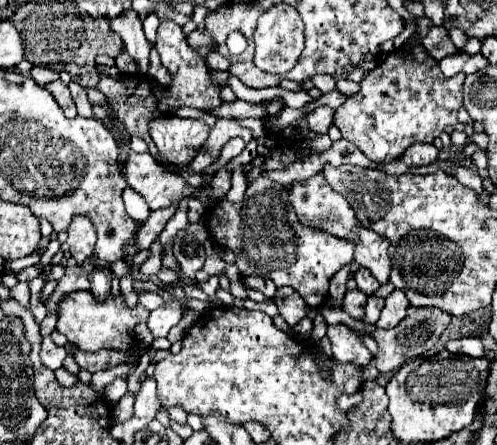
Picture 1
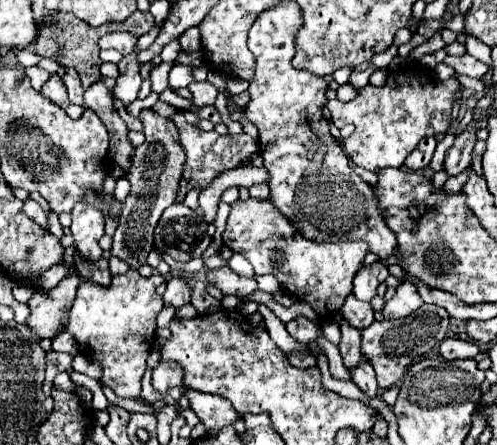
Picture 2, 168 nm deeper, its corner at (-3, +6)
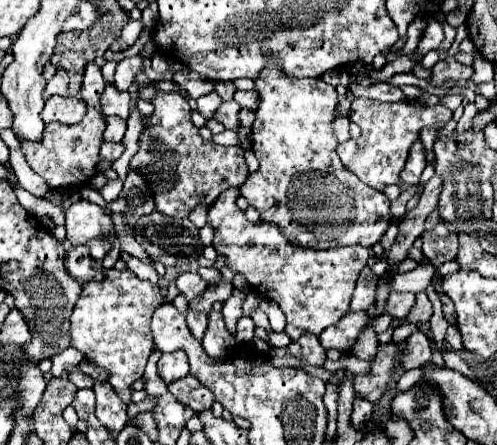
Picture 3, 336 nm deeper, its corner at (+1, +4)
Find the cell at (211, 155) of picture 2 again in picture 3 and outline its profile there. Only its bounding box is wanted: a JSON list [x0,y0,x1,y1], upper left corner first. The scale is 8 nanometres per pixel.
[130,91,250,219]

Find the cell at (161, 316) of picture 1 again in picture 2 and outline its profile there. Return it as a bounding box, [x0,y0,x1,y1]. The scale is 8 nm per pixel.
[162,277,190,309]

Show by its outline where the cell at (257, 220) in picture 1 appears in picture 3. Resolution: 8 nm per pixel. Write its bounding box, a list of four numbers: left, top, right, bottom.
[208,189,374,341]

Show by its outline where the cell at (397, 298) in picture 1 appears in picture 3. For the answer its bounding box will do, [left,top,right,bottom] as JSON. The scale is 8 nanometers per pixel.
[388,291,416,319]

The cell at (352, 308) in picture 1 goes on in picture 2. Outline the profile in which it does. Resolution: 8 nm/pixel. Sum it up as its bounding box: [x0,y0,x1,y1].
[342,293,374,329]

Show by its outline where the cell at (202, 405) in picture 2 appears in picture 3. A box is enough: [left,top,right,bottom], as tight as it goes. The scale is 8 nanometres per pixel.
[168,375,214,411]

